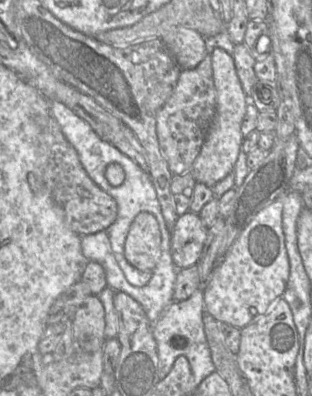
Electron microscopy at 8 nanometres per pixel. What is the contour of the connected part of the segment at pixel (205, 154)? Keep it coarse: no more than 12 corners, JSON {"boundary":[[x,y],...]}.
{"boundary":[[210,49],[216,113],[192,175],[211,188],[233,172],[250,101],[232,55]]}

